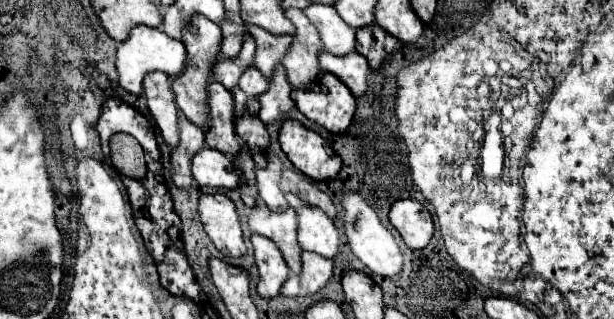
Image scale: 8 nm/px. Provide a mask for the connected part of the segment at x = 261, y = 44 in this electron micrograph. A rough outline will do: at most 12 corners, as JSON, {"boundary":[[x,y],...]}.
{"boundary":[[247,25],[257,41],[255,67],[273,79],[277,63],[289,51],[291,35],[269,35]]}

